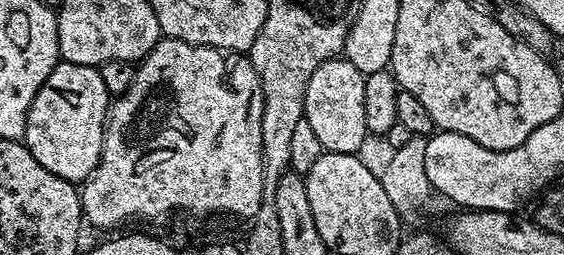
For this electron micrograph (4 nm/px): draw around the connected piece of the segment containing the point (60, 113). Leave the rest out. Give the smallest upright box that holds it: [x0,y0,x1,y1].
[24,61,111,184]

